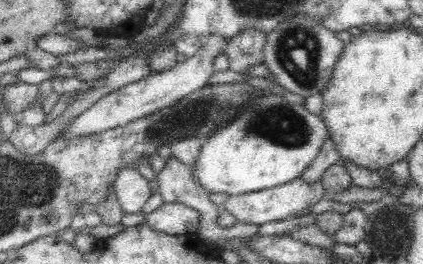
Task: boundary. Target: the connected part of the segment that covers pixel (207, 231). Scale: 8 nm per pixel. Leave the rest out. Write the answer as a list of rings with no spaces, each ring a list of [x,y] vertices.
[[[173,157],[165,158],[165,162],[162,170],[157,173],[156,179],[159,181],[159,192],[163,197],[164,203],[181,203],[195,209],[199,214],[201,214],[201,227],[195,233],[196,236],[205,243],[208,242],[210,246],[218,242],[223,242],[224,240],[233,240],[237,238],[238,240],[251,239],[255,236],[255,225],[247,225],[247,223],[237,222],[237,225],[233,227],[219,227],[217,224],[217,217],[219,215],[219,209],[216,207],[210,199],[210,194],[204,191],[199,185],[198,181],[194,180],[185,163],[175,159]]]

